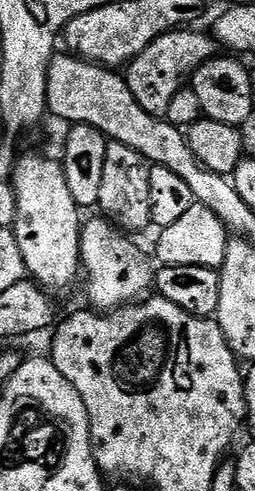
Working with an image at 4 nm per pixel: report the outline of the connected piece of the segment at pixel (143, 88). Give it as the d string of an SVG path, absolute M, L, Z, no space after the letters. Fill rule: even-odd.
M181 29L179 31L167 31L162 37L158 37L143 53L136 56L126 67L126 78L130 93L146 109L146 113L157 117L168 114L168 106L174 97L174 93L180 91L189 82L190 76L196 68L217 54L218 44L211 34L203 35L196 29Z

